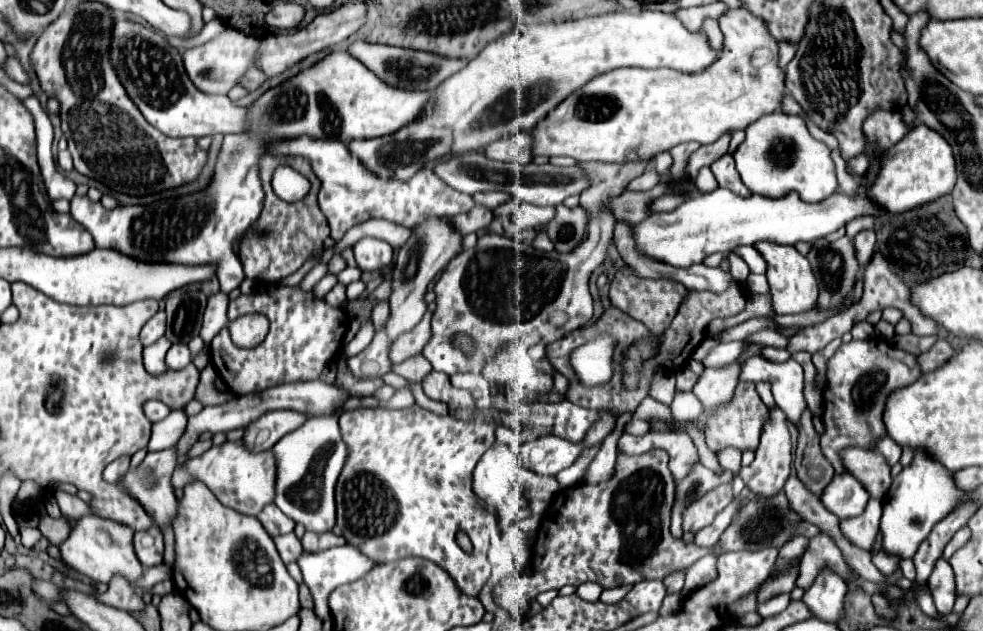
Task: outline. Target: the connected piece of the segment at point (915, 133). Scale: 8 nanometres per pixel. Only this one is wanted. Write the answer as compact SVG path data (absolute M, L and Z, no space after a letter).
M918 124L902 142L882 154L880 174L870 188L870 198L882 204L888 212L898 214L950 194L954 182L956 162L952 156L952 146L946 144L946 138L942 138L936 130Z

